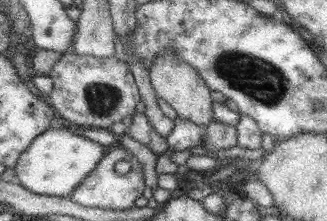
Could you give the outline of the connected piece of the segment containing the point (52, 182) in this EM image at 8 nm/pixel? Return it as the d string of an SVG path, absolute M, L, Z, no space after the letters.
M49 128L26 150L16 171L21 183L35 194L70 197L75 187L84 182L104 156L103 145L72 133L68 128Z

